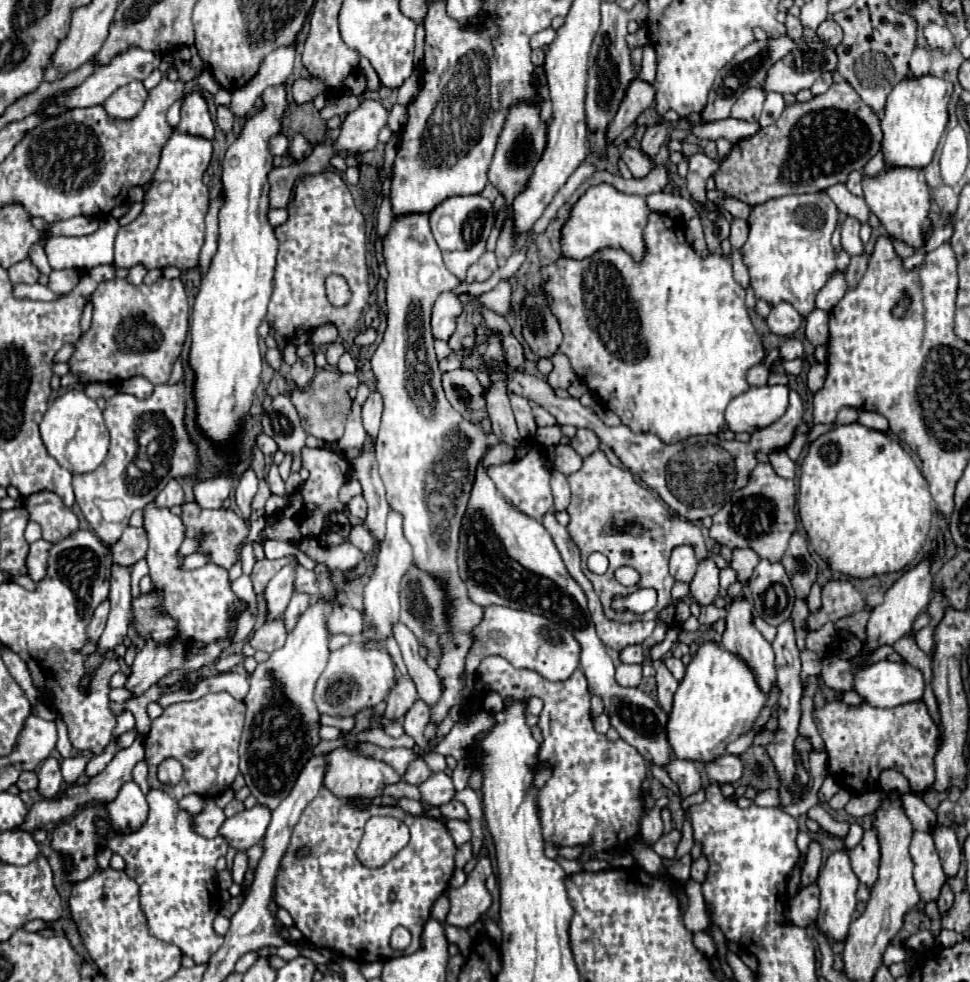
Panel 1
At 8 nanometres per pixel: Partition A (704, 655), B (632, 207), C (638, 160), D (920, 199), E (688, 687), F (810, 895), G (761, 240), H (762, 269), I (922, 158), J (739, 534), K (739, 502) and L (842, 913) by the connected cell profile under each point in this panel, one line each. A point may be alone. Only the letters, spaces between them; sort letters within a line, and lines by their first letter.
A E
B
C
D
F
G H
I
J K
L

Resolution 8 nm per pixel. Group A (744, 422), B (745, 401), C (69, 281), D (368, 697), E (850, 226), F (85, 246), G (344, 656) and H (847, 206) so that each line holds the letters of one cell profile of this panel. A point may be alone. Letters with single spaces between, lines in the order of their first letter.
A B
C
D G
E
F
H

